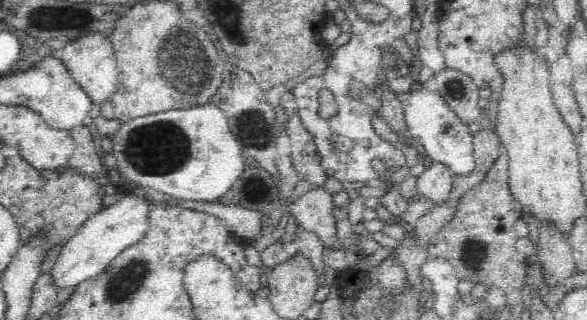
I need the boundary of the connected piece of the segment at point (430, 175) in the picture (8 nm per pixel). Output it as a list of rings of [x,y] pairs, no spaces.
[[[427,163],[427,170],[416,180],[416,191],[421,196],[433,200],[436,205],[445,205],[451,197],[454,176],[451,175],[446,165]]]

